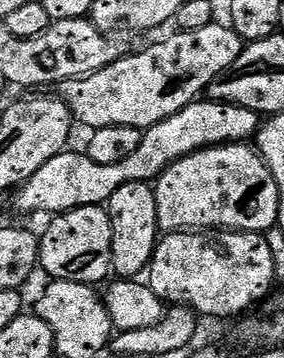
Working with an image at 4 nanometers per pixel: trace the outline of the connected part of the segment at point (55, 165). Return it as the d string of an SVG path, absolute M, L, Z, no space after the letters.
M202 97L196 103L187 105L179 113L167 117L167 121L159 121L159 125L145 128L139 149L131 153L131 157L119 161L119 165L99 165L91 161L88 153L81 155L74 149L66 149L60 155L51 157L43 169L39 169L22 183L17 195L17 207L23 214L32 211L46 211L46 216L56 217L64 211L80 207L99 207L108 204L111 193L119 189L119 185L128 183L152 184L175 161L187 157L196 151L208 147L224 147L231 143L244 144L256 136L263 122L256 111L234 103L217 103L208 97Z

